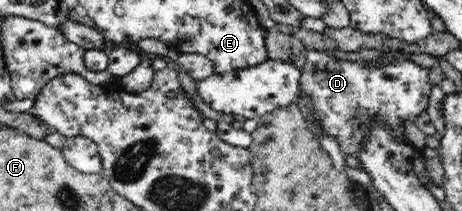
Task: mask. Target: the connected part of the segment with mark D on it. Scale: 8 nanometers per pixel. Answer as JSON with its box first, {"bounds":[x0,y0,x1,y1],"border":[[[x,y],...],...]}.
{"bounds":[299,50,433,154],"border":[[[307,50],[305,52],[306,62],[301,69],[299,78],[299,97],[304,95],[310,99],[312,105],[312,117],[316,124],[320,125],[320,130],[330,137],[334,137],[340,143],[341,150],[354,154],[364,138],[364,130],[360,126],[364,126],[372,116],[382,118],[384,122],[388,122],[394,130],[396,136],[402,136],[402,120],[414,120],[422,113],[426,112],[430,98],[430,89],[433,87],[428,79],[428,69],[420,68],[420,65],[410,62],[396,62],[390,66],[378,66],[376,70],[368,70],[366,66],[358,64],[358,62],[336,62],[331,54],[327,52],[316,52],[316,50]]]}

